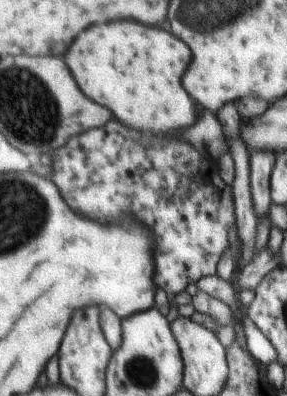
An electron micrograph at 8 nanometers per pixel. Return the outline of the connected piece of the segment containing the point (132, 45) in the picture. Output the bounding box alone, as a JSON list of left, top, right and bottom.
[66,19,196,135]

